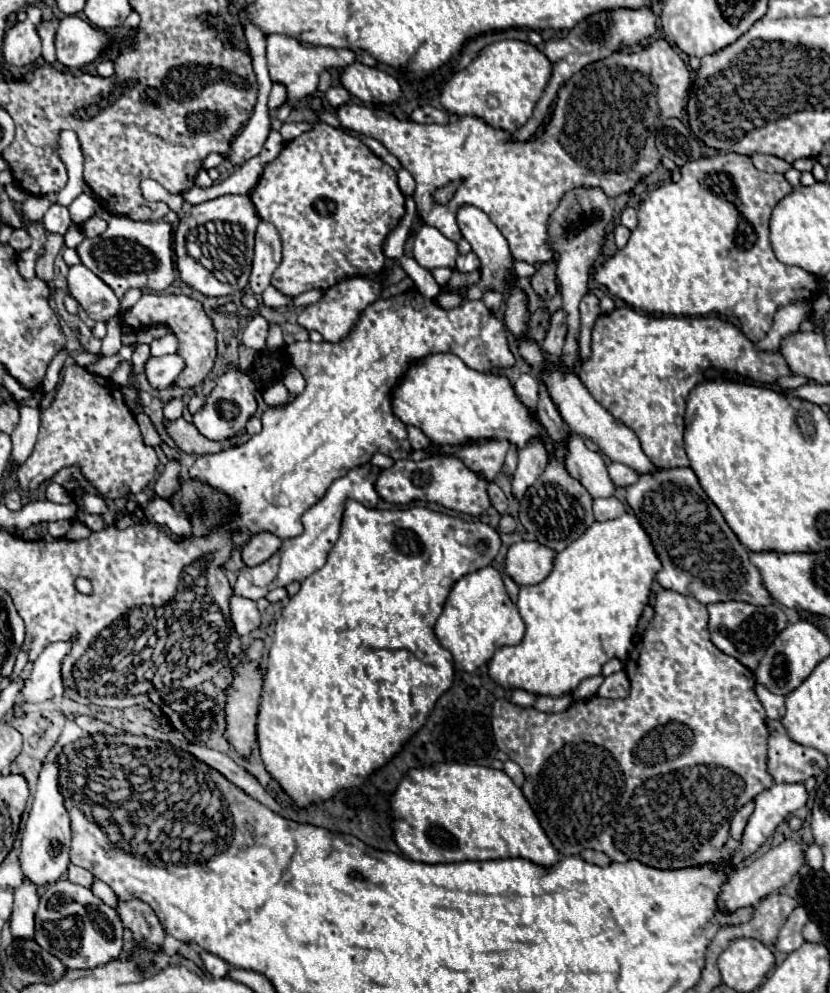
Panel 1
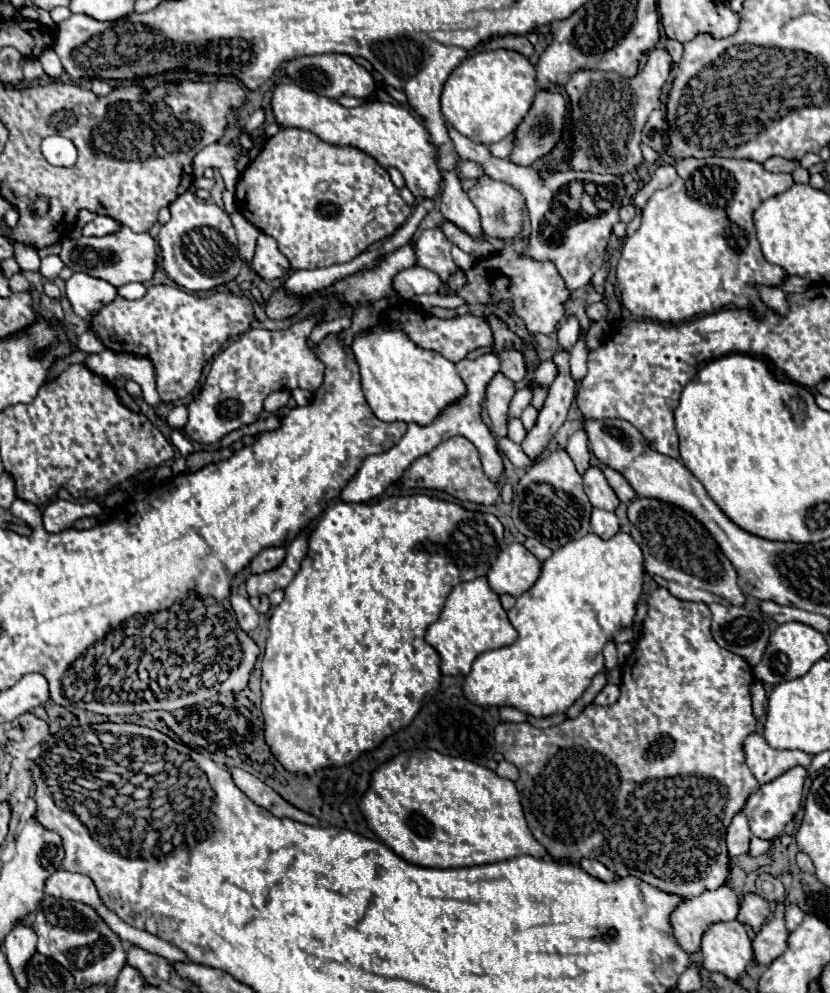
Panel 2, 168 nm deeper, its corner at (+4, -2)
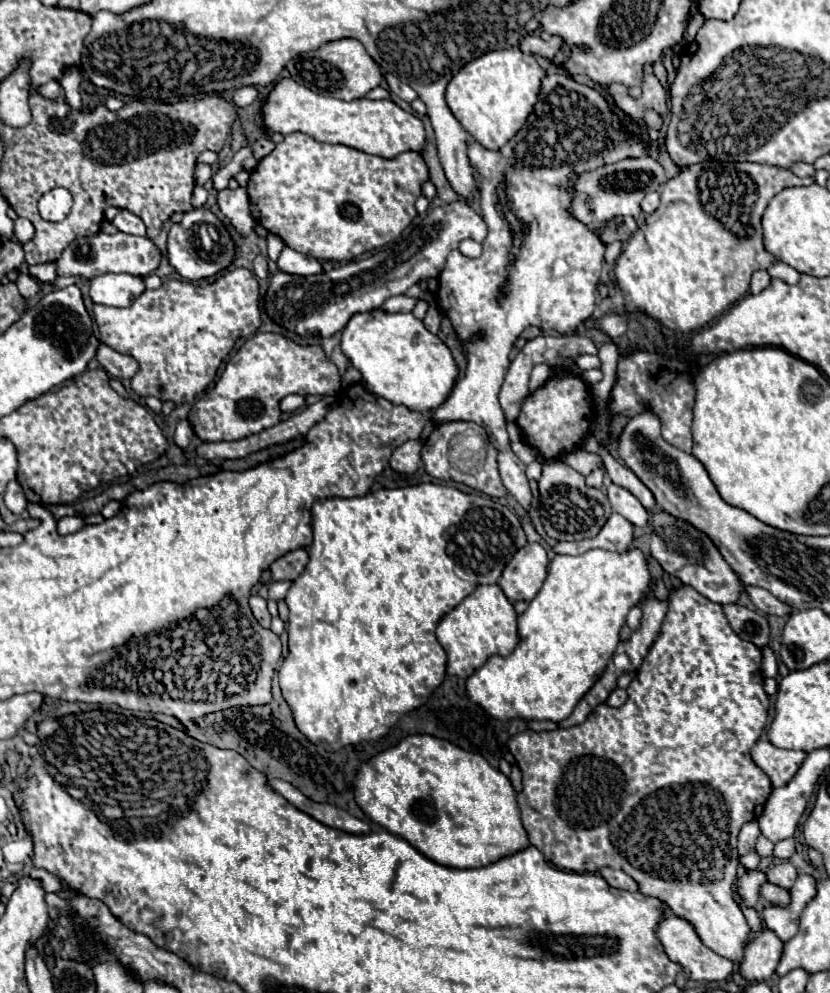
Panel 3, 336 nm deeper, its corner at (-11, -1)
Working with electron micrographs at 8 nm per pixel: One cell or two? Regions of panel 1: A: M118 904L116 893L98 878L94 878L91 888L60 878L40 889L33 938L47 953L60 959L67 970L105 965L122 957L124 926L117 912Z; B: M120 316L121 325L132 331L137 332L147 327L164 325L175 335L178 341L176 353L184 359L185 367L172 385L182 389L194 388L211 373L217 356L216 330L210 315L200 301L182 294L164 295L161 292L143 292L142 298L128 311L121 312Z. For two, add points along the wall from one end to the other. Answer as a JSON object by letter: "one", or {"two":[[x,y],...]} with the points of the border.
{"A":{"two":[[91,888],[102,901],[116,910]]},"B":"one"}

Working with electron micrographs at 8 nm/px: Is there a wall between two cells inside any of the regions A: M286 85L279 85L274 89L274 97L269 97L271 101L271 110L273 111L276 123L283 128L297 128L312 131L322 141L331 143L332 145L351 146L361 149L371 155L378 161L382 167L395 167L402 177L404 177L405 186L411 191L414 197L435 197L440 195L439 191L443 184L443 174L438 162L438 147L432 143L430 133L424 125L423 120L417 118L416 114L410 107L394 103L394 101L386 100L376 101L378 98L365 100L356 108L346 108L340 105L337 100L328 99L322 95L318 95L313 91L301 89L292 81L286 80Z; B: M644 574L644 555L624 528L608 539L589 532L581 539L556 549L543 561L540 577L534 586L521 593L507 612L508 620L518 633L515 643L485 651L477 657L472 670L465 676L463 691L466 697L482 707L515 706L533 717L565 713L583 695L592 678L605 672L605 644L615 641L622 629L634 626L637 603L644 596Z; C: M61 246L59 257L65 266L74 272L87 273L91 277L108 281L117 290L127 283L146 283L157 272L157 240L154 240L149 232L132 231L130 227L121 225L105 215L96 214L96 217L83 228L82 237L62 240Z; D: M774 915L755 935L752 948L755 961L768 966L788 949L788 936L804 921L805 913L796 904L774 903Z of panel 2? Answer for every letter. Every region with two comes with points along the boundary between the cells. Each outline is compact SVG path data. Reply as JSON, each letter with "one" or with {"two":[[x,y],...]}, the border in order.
{"A":"one","B":"one","C":{"two":[[121,225],[115,231],[101,236],[83,236]]},"D":{"two":[[787,905],[784,908],[784,919],[785,927],[789,932]]}}

